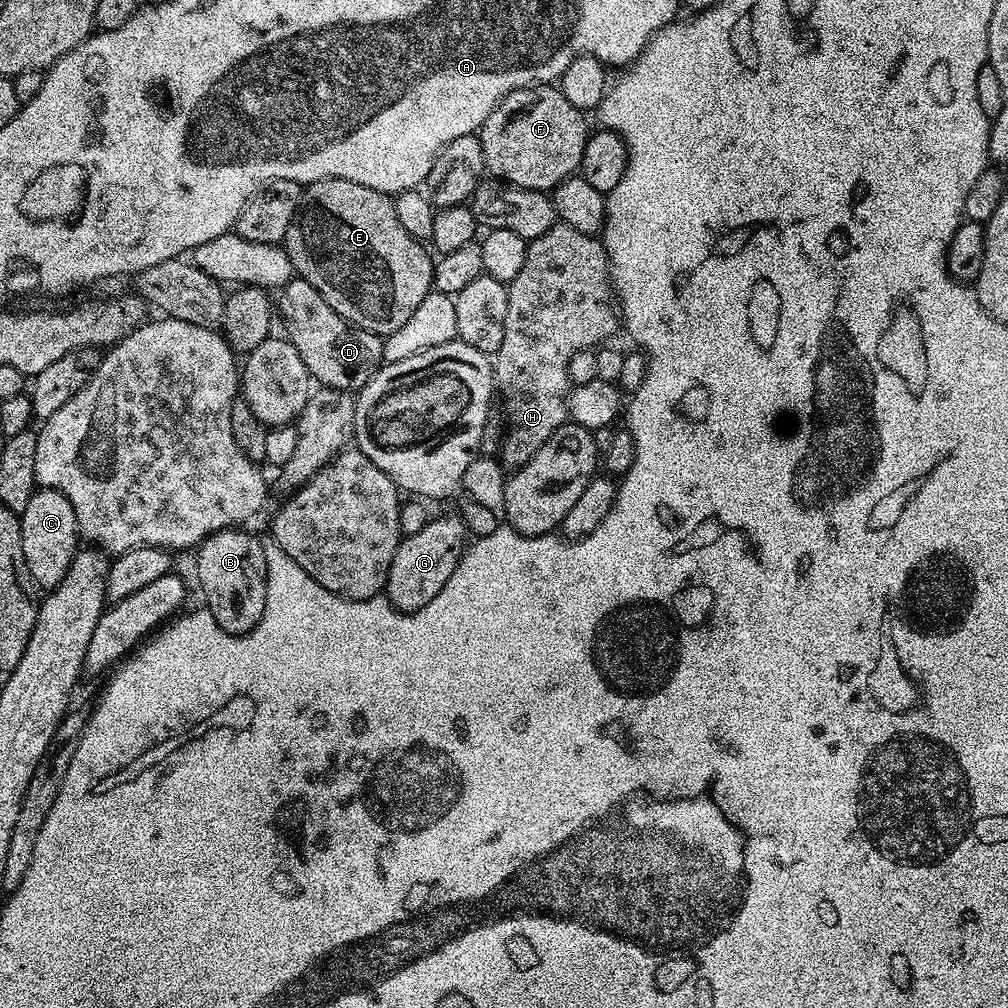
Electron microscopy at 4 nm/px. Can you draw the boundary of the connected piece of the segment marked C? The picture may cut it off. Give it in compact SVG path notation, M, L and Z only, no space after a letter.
M37 487L26 502L26 510L19 513L22 534L22 554L26 558L26 570L30 570L33 585L40 590L51 590L66 578L70 562L78 551L78 529L74 506L58 489Z

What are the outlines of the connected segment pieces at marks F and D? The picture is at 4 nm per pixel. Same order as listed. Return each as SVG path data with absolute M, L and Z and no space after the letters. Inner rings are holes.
M534 84L531 88L519 88L506 94L506 98L500 100L500 105L492 111L490 118L486 118L478 133L482 142L485 169L503 183L551 193L553 188L579 169L582 150L586 150L590 135L590 127L584 121L584 116L585 113L570 106L566 94L562 94L559 87L552 84Z
M293 278L279 289L278 296L278 316L284 319L283 335L292 343L294 350L298 350L302 362L306 362L309 377L317 385L343 392L355 393L364 388L368 379L381 367L383 339L339 316L334 306L330 306L330 302L310 286L310 282Z

